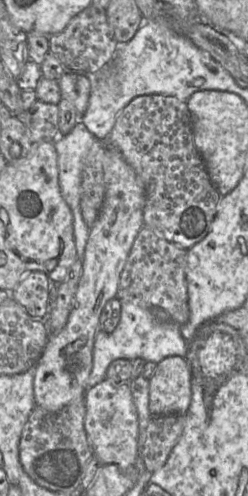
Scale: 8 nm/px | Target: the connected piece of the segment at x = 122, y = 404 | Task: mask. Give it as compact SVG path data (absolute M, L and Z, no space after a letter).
M105 379L88 388L84 395L86 415L84 427L88 441L103 464L116 464L129 478L138 479L139 420L129 382Z

